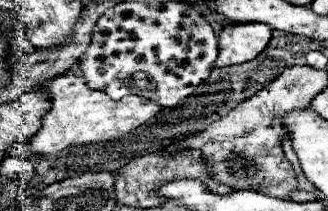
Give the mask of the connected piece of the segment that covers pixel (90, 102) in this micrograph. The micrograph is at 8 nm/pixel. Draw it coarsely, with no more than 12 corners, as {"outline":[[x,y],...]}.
{"outline":[[83,76],[43,86],[39,154],[115,140],[155,118],[143,96],[111,100]]}

